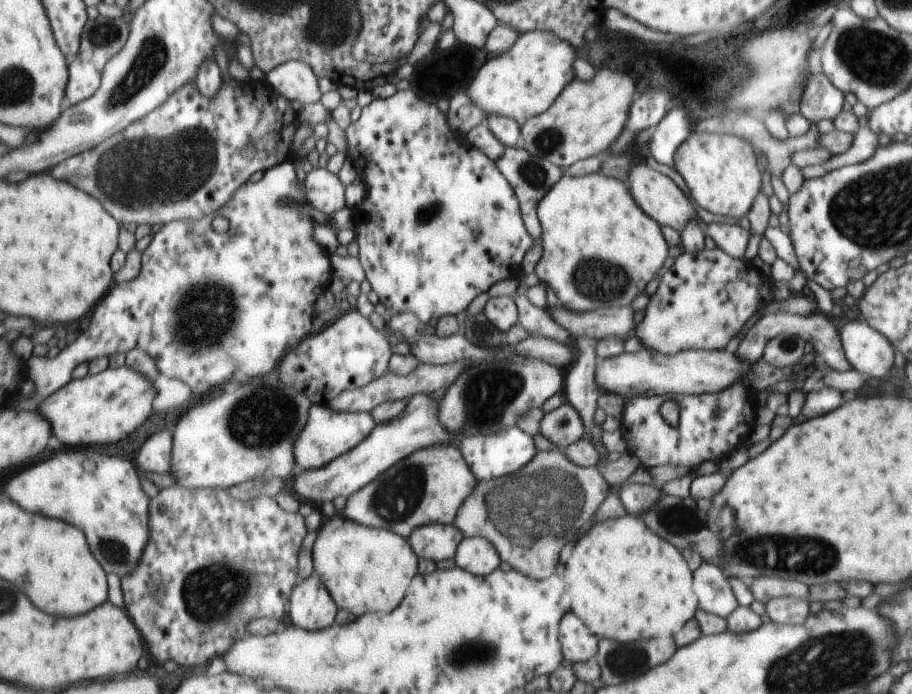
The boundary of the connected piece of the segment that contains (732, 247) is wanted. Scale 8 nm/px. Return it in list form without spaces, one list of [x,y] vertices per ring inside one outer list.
[[[729,222],[706,224],[705,234],[713,240],[719,250],[734,259],[742,258],[749,239],[746,230],[739,225],[730,225]]]

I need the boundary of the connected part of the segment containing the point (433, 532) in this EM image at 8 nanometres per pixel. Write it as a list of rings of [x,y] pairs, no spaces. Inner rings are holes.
[[[427,524],[415,529],[407,542],[419,558],[434,563],[443,558],[453,558],[463,536],[453,525]]]

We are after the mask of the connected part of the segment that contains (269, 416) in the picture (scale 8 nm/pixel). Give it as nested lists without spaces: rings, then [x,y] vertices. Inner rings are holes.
[[[279,369],[263,378],[253,378],[251,382],[238,383],[231,388],[212,394],[199,405],[189,408],[176,424],[172,434],[171,474],[181,488],[227,489],[255,479],[292,479],[297,472],[295,464],[295,442],[307,426],[309,410],[313,406],[311,398],[299,390],[285,384],[279,376]]]

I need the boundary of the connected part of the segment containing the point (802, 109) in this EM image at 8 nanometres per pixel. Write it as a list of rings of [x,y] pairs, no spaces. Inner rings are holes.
[[[821,72],[807,74],[799,98],[799,114],[811,124],[833,120],[843,106],[843,93],[837,90]]]

